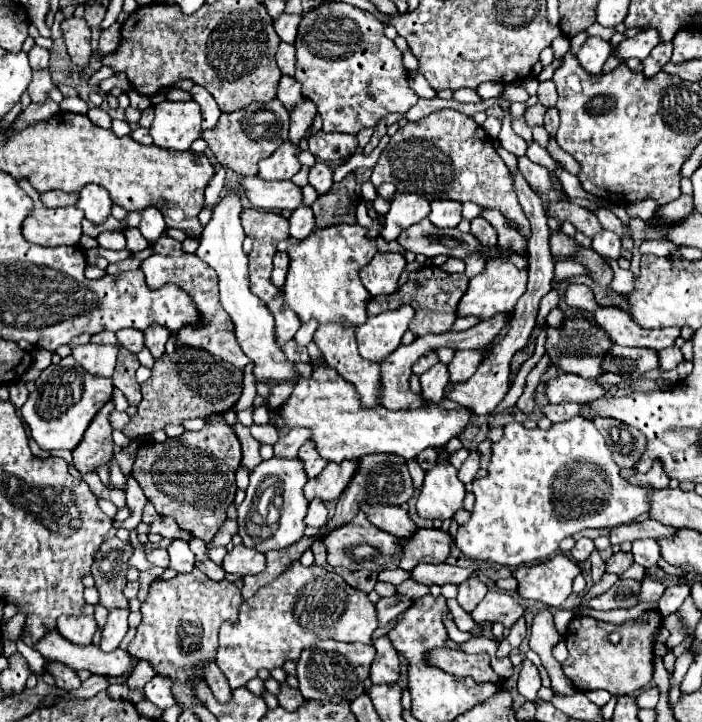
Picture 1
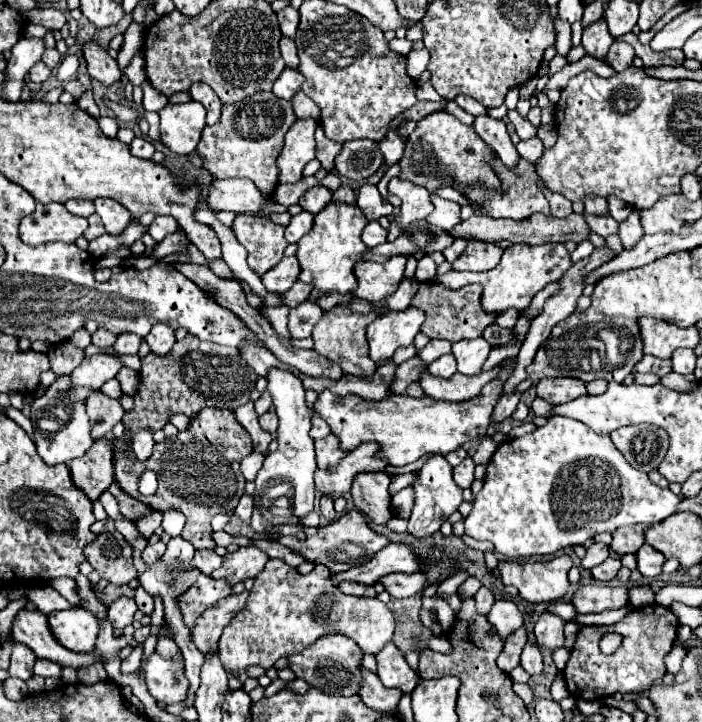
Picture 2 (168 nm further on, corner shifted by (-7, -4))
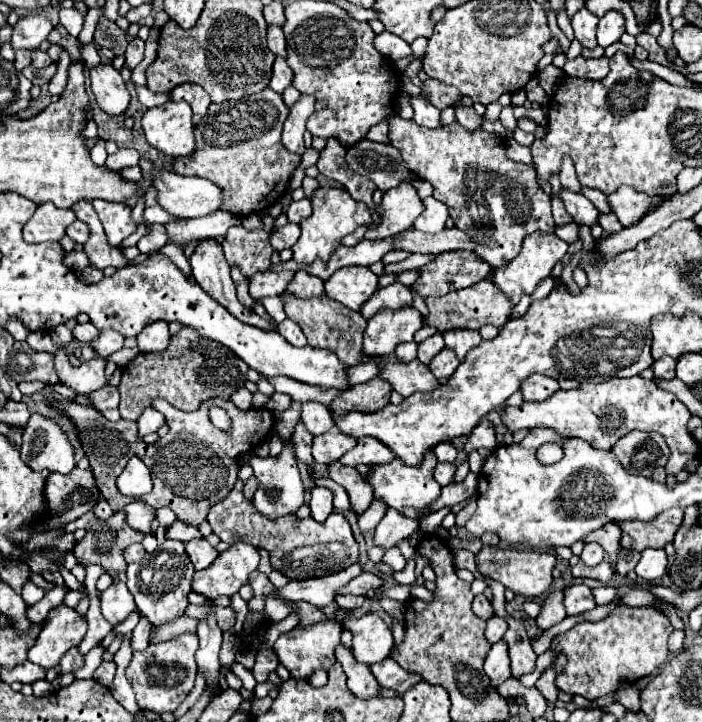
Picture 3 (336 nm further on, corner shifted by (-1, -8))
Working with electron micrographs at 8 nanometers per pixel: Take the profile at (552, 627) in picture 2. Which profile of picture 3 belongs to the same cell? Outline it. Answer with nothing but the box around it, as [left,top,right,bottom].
[536,592,566,632]

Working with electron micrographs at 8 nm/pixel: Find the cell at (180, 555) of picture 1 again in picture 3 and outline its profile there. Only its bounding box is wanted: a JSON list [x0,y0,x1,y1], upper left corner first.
[126,540,194,626]

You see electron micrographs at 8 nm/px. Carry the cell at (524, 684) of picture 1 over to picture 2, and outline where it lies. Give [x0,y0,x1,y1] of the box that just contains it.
[520,644,542,674]

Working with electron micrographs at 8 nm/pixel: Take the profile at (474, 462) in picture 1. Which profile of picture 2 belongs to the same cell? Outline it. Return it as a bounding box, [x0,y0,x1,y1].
[452,458,474,488]

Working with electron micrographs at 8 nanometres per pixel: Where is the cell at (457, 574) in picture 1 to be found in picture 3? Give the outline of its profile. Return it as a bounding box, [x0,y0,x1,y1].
[340,572,384,596]

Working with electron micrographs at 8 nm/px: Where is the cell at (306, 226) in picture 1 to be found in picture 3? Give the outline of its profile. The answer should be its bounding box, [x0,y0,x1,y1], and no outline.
[270,224,300,252]

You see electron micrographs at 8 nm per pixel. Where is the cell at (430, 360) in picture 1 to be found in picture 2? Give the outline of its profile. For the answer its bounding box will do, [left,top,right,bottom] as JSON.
[392,356,426,394]

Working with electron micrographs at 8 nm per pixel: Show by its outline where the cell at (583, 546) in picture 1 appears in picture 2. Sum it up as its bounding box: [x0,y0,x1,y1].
[582,544,608,568]

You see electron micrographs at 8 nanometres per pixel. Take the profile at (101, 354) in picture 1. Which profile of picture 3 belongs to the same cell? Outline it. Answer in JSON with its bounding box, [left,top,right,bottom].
[54,350,106,394]

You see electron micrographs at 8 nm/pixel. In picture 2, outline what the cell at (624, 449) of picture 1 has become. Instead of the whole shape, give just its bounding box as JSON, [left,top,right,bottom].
[610,424,668,472]

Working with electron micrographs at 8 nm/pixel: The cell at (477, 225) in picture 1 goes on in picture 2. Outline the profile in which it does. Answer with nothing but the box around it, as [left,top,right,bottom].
[452,240,502,272]

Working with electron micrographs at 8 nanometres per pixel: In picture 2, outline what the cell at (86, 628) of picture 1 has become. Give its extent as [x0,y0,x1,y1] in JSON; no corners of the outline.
[48,608,98,652]

